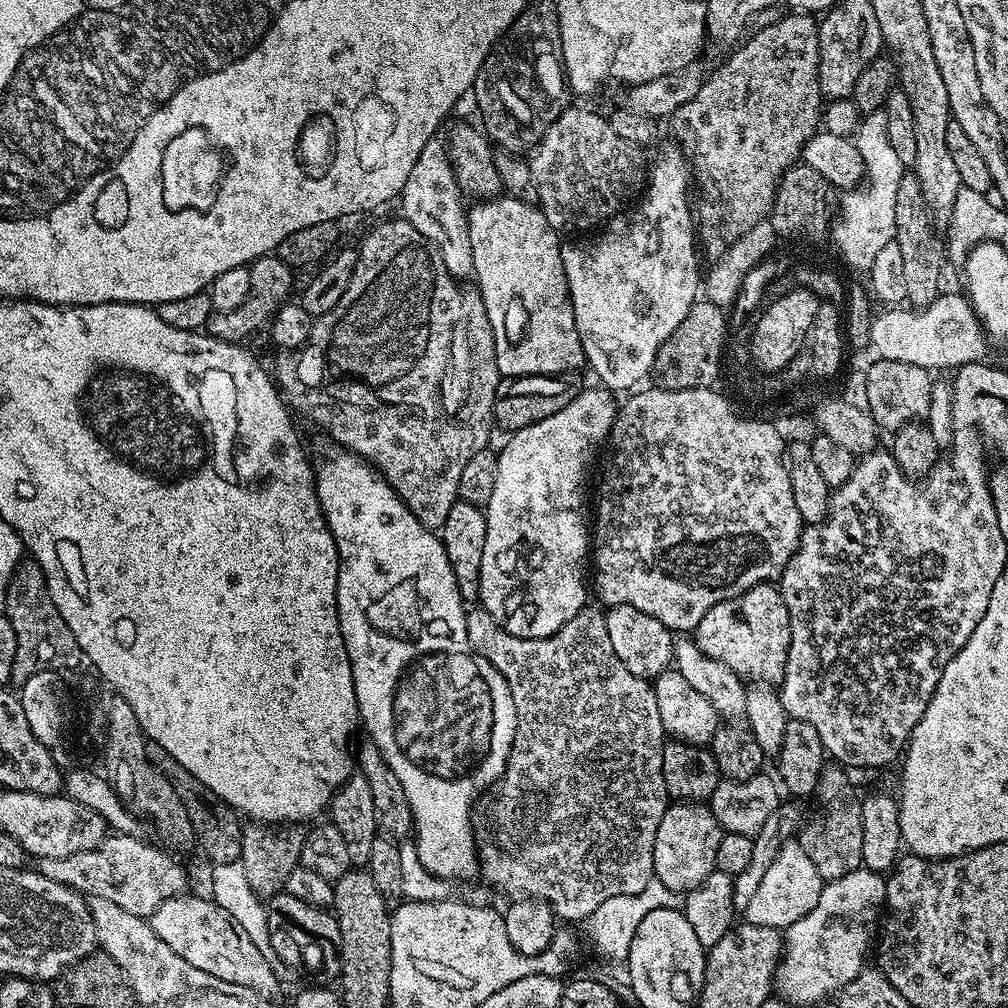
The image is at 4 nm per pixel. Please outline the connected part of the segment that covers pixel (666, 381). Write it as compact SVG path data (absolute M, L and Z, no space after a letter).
M700 298L692 309L678 322L678 330L662 342L652 363L650 373L655 387L666 390L690 390L691 388L711 388L721 379L720 343L729 335L729 321L725 309Z

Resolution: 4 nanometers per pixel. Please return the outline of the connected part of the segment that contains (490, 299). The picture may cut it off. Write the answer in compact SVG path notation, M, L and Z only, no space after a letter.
M507 194L467 209L472 276L486 306L501 377L560 376L585 363L562 270L561 237L535 203Z

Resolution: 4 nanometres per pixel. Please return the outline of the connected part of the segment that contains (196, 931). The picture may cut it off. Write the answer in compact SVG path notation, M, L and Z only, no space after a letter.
M184 899L163 900L158 910L152 912L150 923L154 934L166 942L174 954L184 956L190 966L202 970L213 981L240 990L251 990L259 996L275 997L276 976L268 969L268 964L260 953L263 951L252 944L211 899Z

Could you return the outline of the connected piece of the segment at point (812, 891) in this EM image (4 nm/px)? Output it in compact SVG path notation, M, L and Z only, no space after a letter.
M798 842L784 844L774 862L770 862L770 870L766 870L754 898L750 898L750 906L746 909L747 923L787 930L794 922L798 922L798 918L806 918L806 914L818 906L825 883L818 870L814 870L814 862L806 858L806 852Z

